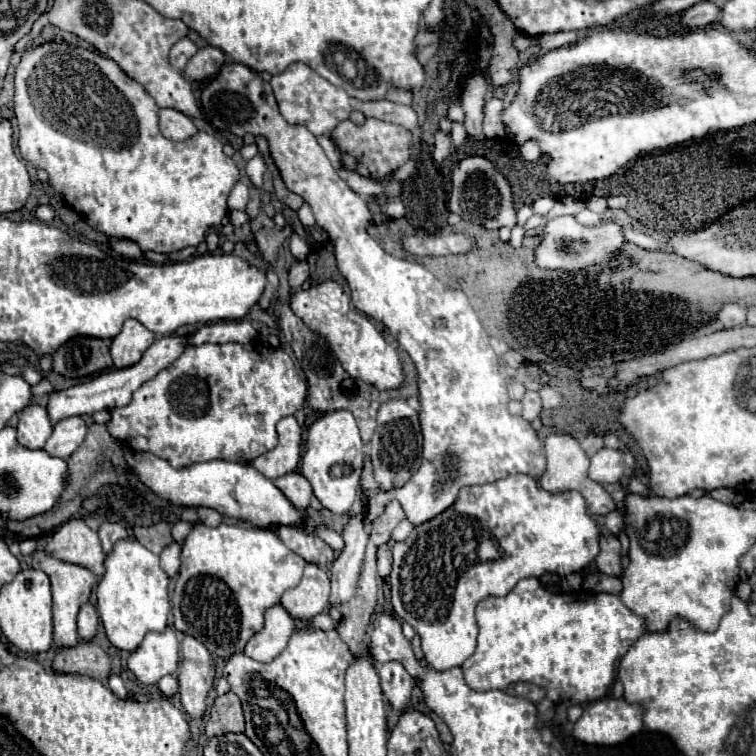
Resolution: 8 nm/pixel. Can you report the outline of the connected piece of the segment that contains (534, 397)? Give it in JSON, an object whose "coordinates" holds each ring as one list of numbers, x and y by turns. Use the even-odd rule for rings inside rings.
{"coordinates":[[526,391,524,399,522,399,522,405,524,405,524,411,522,411,522,417,526,421,534,421,540,411,542,411,542,403,540,403,540,395,536,391]]}

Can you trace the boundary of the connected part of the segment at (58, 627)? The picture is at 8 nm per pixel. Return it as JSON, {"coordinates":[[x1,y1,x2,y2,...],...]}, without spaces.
{"coordinates":[[36,551,32,555,32,567,44,571,52,581,52,597,54,597,52,621,54,621,54,647,56,647,56,651,58,651,58,647,74,647,74,643,80,641,78,631,76,631,76,615,78,615,82,603,88,603,88,599,90,599,92,585,96,583,96,575,84,567,48,557,44,551]]}

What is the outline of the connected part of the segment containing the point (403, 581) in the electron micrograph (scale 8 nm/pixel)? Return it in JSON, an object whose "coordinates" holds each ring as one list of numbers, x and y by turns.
{"coordinates":[[514,475,488,485,464,487,458,499,434,519,418,525,404,541,392,547,392,605,400,619,408,621,422,639,426,661,436,671,462,665,476,649,474,607,478,601,494,595,506,595,520,579,542,577,544,573,582,571,598,555,598,525,586,511,584,497,578,491,550,493,530,475]]}

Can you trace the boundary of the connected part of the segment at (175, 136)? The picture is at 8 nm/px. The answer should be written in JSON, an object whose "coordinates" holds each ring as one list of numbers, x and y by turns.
{"coordinates":[[160,109,158,121,160,121,162,135,172,141,184,141,198,131,192,123,192,117,184,115,176,109]]}

